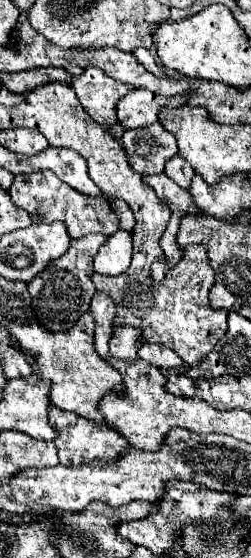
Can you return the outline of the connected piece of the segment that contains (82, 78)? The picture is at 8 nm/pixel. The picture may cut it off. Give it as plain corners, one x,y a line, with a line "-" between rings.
86,67
82,75
74,75
72,89
76,91
84,111
102,127
112,127
116,123
116,105
132,91
130,85
110,79
98,67

